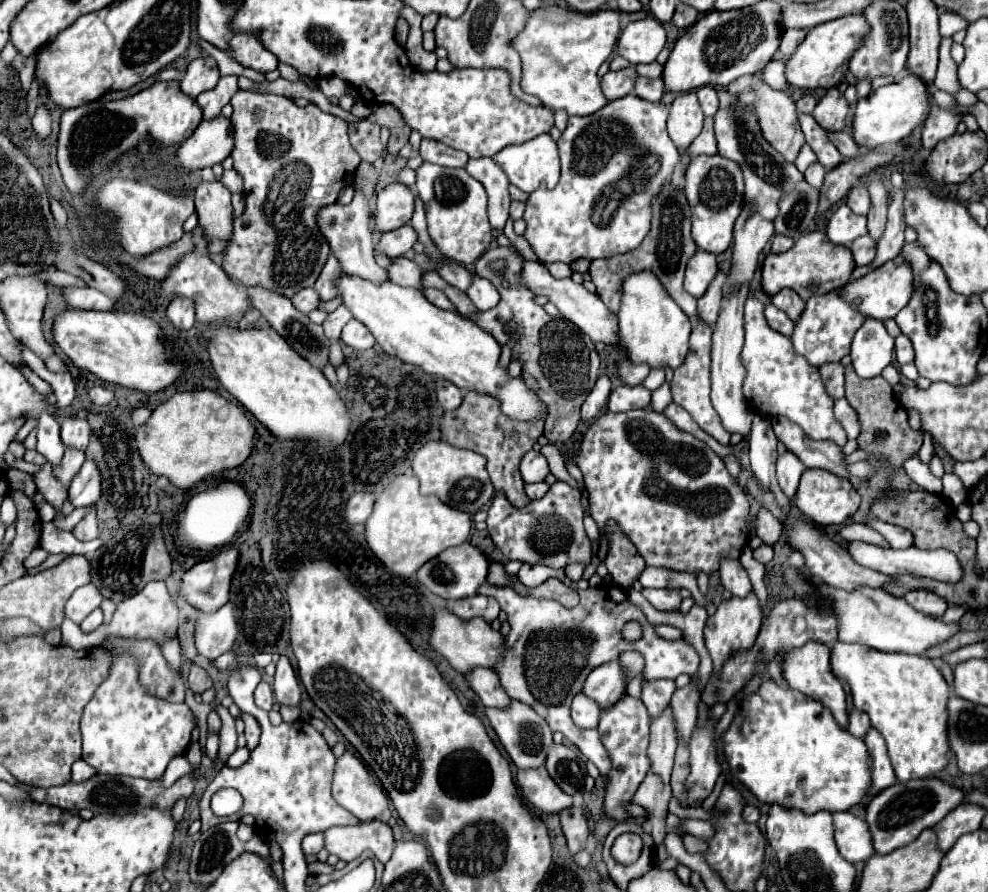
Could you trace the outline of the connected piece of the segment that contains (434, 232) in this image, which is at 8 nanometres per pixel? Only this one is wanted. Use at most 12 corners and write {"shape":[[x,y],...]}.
{"shape":[[423,163],[429,235],[471,265],[489,249],[485,187],[465,169]]}

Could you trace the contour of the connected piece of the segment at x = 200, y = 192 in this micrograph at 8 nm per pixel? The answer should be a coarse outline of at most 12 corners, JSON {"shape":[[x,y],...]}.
{"shape":[[219,181],[195,191],[207,251],[221,255],[233,233],[231,193]]}

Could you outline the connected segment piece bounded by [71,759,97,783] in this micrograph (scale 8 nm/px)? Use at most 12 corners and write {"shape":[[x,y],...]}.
{"shape":[[79,759],[73,765],[71,781],[85,781],[97,771]]}

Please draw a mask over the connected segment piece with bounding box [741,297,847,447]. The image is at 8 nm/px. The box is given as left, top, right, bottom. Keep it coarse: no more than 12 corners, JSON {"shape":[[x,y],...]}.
{"shape":[[745,301],[753,413],[787,417],[809,439],[847,443],[819,369]]}

